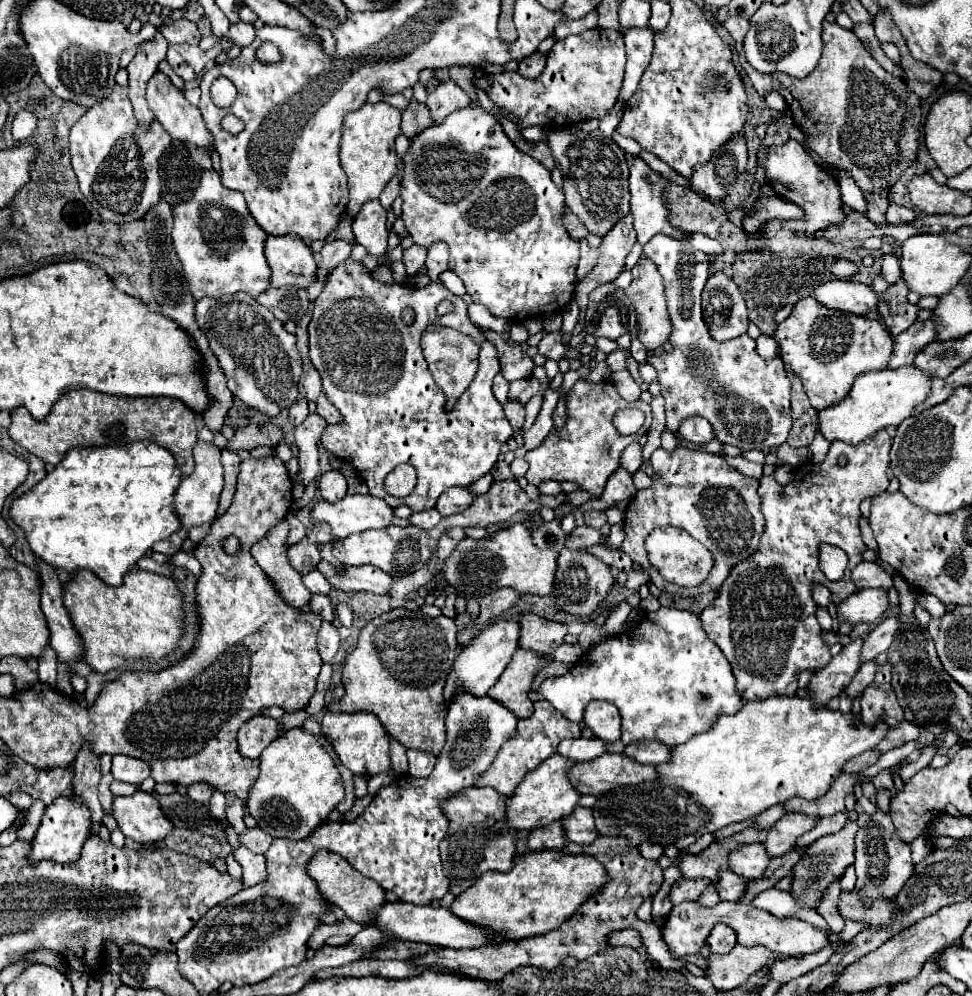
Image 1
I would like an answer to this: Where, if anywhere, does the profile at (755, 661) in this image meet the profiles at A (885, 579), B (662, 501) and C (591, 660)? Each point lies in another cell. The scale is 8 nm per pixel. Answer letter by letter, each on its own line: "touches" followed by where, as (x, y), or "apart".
A: touches (851, 573)
B: touches (759, 539)
C: touches (724, 657)

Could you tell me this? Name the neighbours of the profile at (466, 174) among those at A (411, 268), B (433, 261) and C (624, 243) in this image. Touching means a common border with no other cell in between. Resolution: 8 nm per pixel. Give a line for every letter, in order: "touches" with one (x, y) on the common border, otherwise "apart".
A: touches (420, 246)
B: touches (445, 246)
C: touches (573, 289)

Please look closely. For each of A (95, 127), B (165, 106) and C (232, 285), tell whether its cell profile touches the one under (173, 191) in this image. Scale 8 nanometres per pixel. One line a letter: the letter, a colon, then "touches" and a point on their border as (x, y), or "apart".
A: touches (158, 169)
B: touches (192, 143)
C: touches (194, 189)

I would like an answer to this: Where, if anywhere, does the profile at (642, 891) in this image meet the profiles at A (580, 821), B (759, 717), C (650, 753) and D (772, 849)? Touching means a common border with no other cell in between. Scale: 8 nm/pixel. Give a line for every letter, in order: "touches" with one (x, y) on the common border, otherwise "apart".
A: touches (581, 843)
B: touches (621, 838)
C: apart
D: apart

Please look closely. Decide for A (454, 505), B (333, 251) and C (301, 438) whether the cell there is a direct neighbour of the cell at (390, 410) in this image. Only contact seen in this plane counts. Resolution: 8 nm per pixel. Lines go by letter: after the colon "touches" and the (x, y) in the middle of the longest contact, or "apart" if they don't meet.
A: touches (448, 489)
B: touches (334, 269)
C: touches (321, 435)

